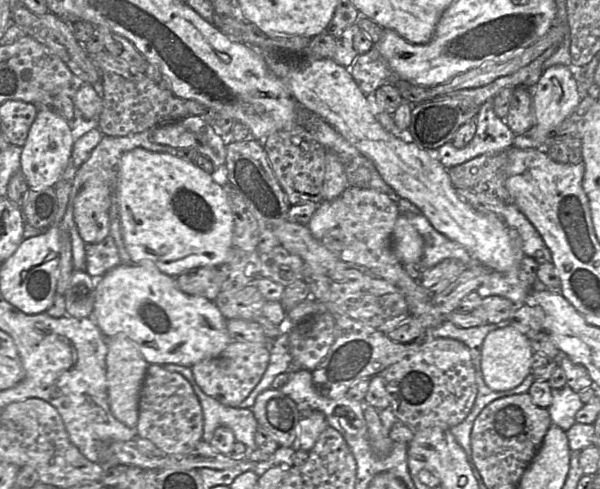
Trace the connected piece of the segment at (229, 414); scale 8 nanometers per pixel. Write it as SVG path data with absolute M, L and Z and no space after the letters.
M164 364L164 369L181 374L191 385L199 399L203 412L202 440L209 443L216 428L229 428L237 442L243 443L248 450L257 449L255 433L258 422L250 408L234 408L225 406L216 399L205 394L195 382L191 367L178 364Z

